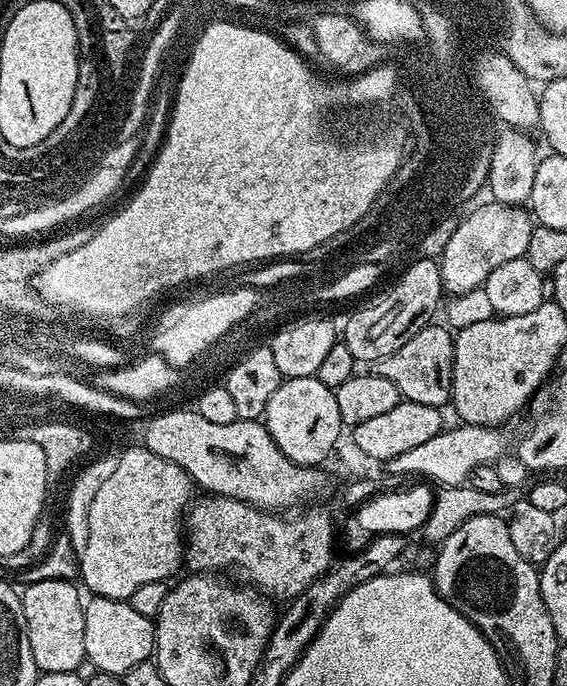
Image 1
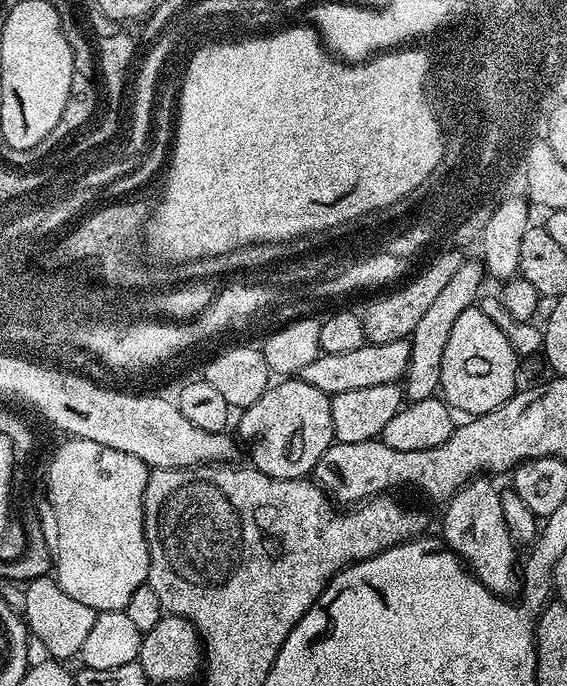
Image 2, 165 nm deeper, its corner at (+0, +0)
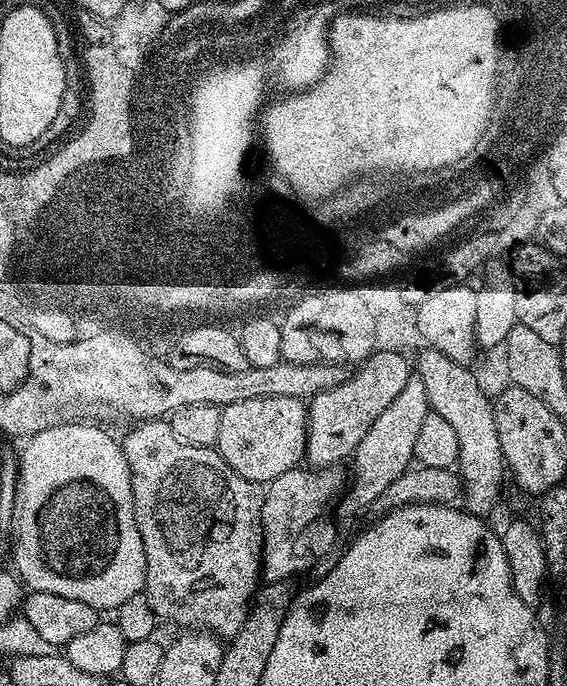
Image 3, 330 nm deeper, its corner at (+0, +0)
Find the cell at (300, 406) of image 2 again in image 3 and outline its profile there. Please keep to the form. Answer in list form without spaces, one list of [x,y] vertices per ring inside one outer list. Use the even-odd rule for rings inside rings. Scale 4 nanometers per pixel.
[[[246,398],[246,402],[234,402],[220,409],[222,422],[218,426],[218,438],[214,445],[225,462],[242,478],[264,486],[269,480],[286,474],[305,459],[304,447],[308,437],[308,410],[305,401],[298,398]]]

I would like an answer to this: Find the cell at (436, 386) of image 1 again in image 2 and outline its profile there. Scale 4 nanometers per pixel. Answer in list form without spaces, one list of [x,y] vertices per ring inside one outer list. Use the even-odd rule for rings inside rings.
[[[407,339],[395,340],[394,342],[382,342],[381,344],[365,343],[358,346],[358,350],[349,350],[346,354],[330,354],[321,352],[305,368],[298,373],[299,379],[310,382],[317,390],[322,390],[328,397],[338,394],[346,394],[346,390],[362,390],[365,386],[382,386],[383,384],[394,384],[403,381],[404,371],[410,362],[410,343]]]

